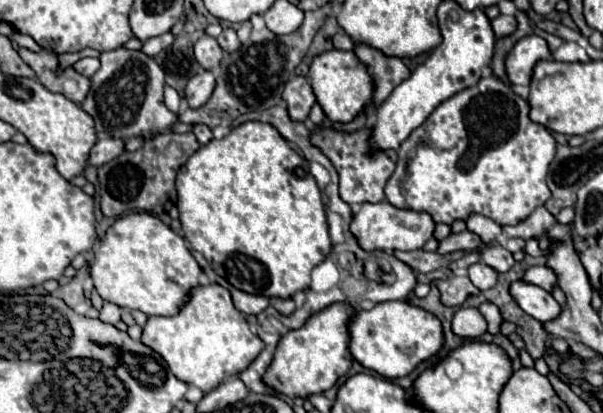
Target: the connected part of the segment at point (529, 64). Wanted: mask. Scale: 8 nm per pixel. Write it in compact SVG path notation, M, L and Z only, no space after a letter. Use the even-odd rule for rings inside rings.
M528 35L520 39L506 59L506 71L512 81L512 90L520 97L527 99L534 65L542 59L552 59L548 43L538 35Z

